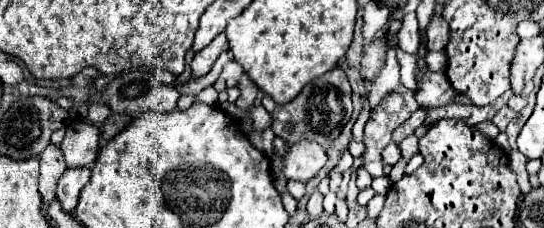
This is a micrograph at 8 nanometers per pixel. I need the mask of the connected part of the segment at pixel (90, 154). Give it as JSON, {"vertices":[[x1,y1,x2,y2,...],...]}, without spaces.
{"vertices":[[76,121,66,127,66,137,60,145,66,167,92,167,98,149,100,149,100,131,98,127,90,125,88,121]]}

